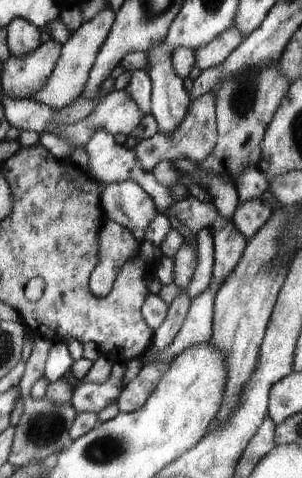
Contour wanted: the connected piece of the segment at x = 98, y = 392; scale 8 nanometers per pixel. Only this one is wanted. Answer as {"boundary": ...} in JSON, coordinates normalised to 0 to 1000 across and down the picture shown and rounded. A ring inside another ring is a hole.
{"boundary":[[[374,762],[364,791],[338,803],[268,797],[238,810],[238,851],[255,866],[338,860],[368,839],[384,841],[404,814],[404,791],[414,766]]]}

